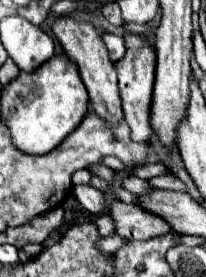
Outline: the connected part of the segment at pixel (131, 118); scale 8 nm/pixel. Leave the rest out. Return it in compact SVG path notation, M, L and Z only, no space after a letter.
M124 35L126 39L126 55L120 59L114 67L118 73L118 87L120 87L120 99L122 99L122 109L126 123L130 125L132 139L138 143L144 143L150 139L152 129L150 129L150 105L152 105L152 89L154 89L154 65L156 57L150 45L138 37L138 35Z

